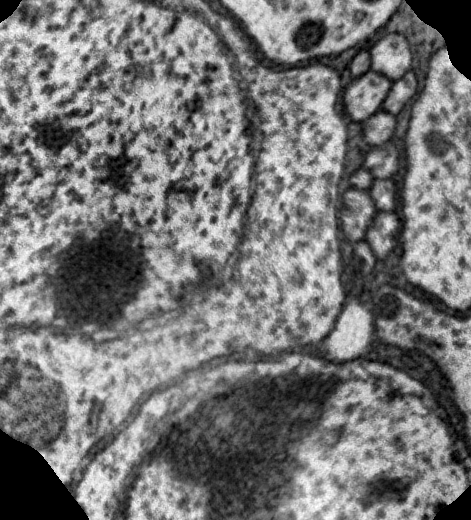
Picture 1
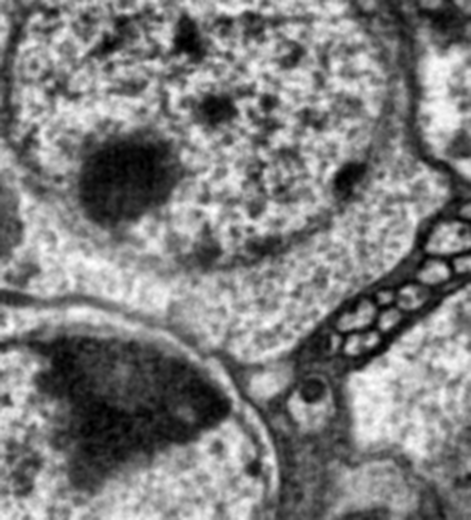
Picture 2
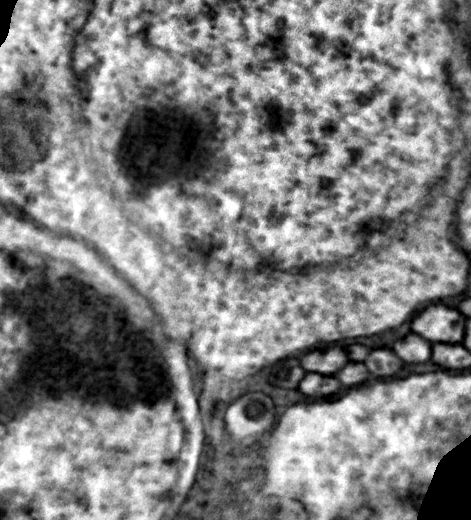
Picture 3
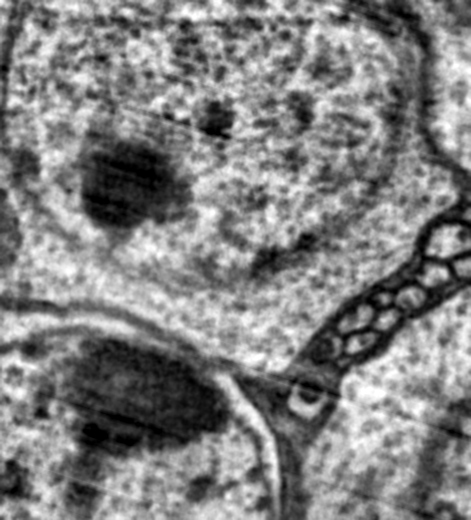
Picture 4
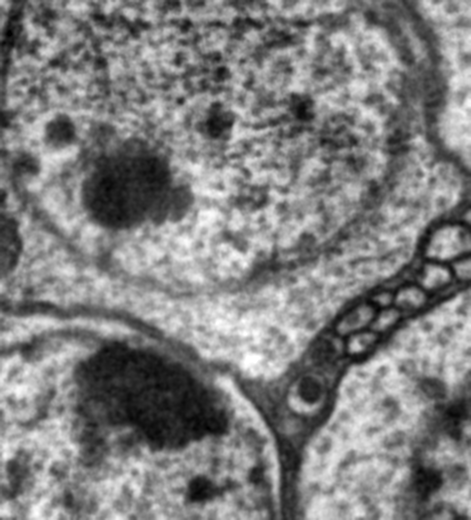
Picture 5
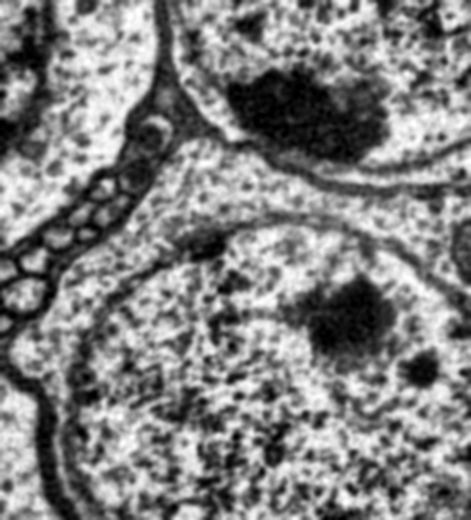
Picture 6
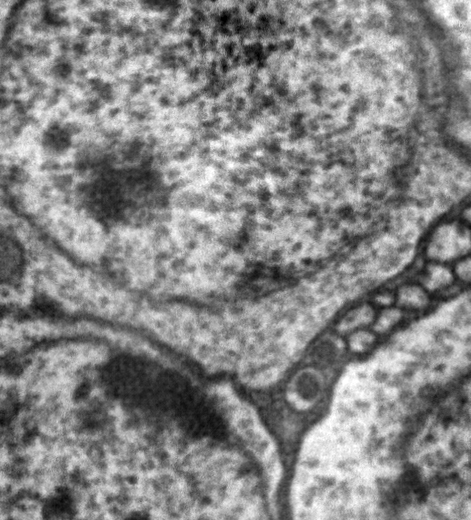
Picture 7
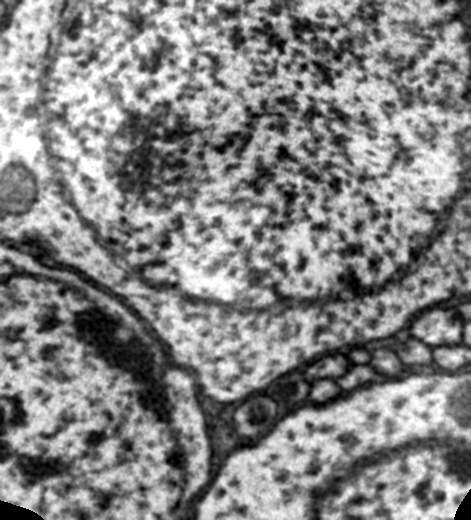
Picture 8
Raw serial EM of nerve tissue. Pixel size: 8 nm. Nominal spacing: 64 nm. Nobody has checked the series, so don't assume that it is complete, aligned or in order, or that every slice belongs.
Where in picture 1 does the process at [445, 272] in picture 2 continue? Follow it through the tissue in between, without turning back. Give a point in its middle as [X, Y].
[380, 126]

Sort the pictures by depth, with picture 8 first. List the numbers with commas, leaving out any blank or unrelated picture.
8, 7, 6, 5, 4, 3, 2, 1

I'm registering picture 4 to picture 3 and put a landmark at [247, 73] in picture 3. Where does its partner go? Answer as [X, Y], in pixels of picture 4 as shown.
[173, 83]

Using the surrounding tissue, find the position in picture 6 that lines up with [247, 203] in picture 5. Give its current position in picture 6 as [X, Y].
[229, 318]

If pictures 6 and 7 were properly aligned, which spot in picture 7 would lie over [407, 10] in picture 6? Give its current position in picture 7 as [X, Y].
[39, 498]

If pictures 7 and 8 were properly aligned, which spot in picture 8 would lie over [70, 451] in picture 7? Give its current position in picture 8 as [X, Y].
[19, 374]

